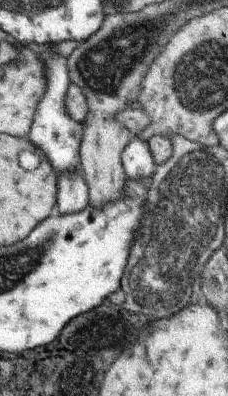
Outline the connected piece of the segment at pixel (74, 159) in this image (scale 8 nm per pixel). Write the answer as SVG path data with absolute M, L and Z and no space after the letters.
M36 54L35 56L42 58L40 64L44 77L44 92L36 103L27 140L33 147L41 150L43 157L56 176L71 173L78 169L80 162L79 148L83 126L81 122L76 122L70 117L64 106L66 91L71 84L68 78L66 59L63 56L57 56L57 54Z

